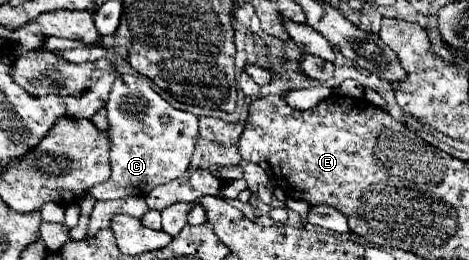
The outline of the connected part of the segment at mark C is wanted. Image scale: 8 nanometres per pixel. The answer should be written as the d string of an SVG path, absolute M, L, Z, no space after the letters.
M118 75L108 103L108 135L110 135L110 167L112 175L104 185L94 185L90 195L106 201L128 195L150 193L150 189L180 177L192 159L194 145L198 139L198 117L184 113L166 103L142 75Z

